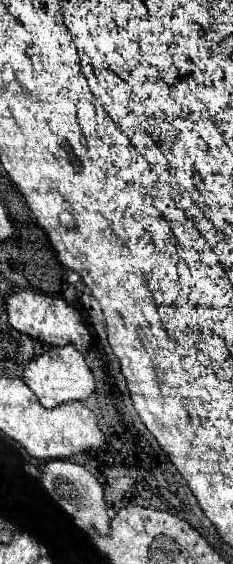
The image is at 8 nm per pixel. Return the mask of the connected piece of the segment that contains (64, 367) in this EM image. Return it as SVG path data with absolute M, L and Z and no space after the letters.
M72 344L56 346L48 352L36 356L34 360L30 360L24 368L22 380L38 396L38 402L44 408L54 408L62 402L70 402L70 400L86 400L94 394L94 376L84 362L84 354L78 348L74 348Z

